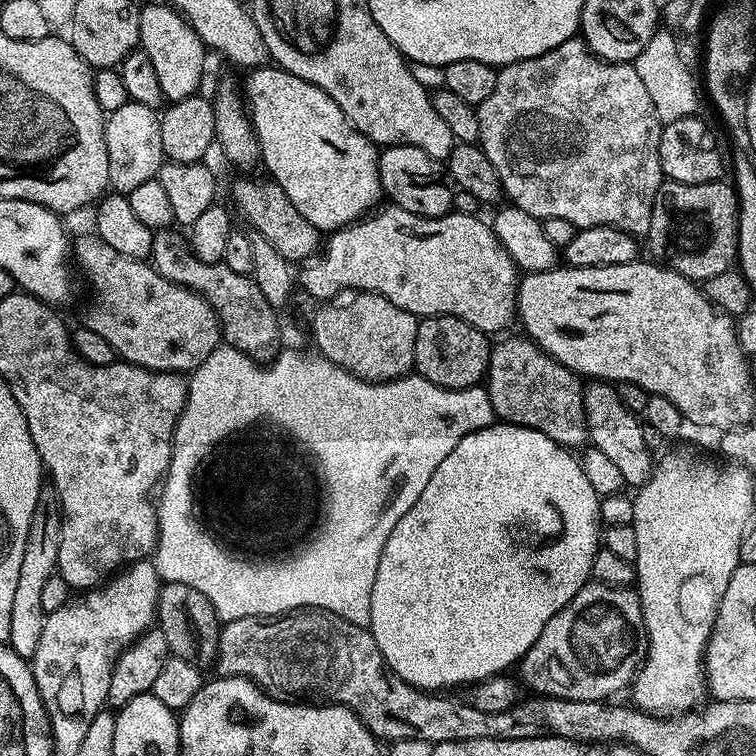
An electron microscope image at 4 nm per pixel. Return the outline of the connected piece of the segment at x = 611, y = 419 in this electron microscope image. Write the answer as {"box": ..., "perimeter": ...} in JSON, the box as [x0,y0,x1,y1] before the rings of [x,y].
{"box":[584,382,654,485],"perimeter":[[[592,382],[585,387],[584,413],[591,447],[602,450],[602,454],[610,458],[611,464],[622,474],[625,485],[645,484],[652,474],[654,456],[644,437],[645,425],[641,417],[622,406],[622,398],[618,398],[615,387],[608,382]]]}

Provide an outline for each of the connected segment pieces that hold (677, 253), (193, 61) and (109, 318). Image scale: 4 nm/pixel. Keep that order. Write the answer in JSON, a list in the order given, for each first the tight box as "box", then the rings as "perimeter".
[{"box":[646,179,740,280],"perimeter":[[[665,179],[658,186],[658,194],[654,194],[646,243],[657,261],[673,268],[687,280],[709,280],[737,263],[740,203],[735,187],[724,183],[723,179],[705,184]]]},{"box":[140,3,206,102],"perimeter":[[[167,3],[144,4],[140,10],[140,48],[150,54],[158,82],[162,85],[165,101],[175,102],[190,98],[201,91],[200,79],[204,76],[206,46],[198,38],[188,21]]]},{"box":[74,234,221,374],"perimeter":[[[89,234],[80,240],[80,245],[75,245],[74,256],[76,252],[76,260],[80,263],[80,268],[84,271],[84,276],[88,279],[88,284],[92,287],[92,305],[88,308],[82,320],[83,327],[94,330],[94,334],[102,334],[102,338],[106,338],[106,342],[110,342],[110,346],[114,346],[117,357],[125,364],[137,364],[139,368],[149,368],[151,372],[175,372],[177,374],[191,374],[196,371],[198,366],[202,366],[202,362],[206,362],[206,358],[210,358],[210,354],[221,343],[220,323],[216,321],[211,306],[204,301],[201,296],[192,291],[191,288],[181,288],[179,284],[170,282],[166,278],[162,278],[162,274],[158,274],[151,263],[143,260],[135,260],[134,258],[126,258],[126,254],[118,254],[118,250],[113,250],[110,246],[106,246],[106,242],[102,242],[99,236]]]}]

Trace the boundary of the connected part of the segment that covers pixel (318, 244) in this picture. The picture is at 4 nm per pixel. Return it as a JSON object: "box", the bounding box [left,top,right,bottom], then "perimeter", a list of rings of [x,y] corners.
{"box":[232,180,322,262],"perimeter":[[[248,180],[238,181],[232,188],[232,200],[236,203],[237,210],[249,220],[247,223],[251,228],[258,230],[258,234],[262,234],[266,238],[266,242],[270,242],[270,246],[274,246],[274,250],[278,250],[278,254],[282,254],[282,258],[286,258],[290,262],[311,261],[322,248],[321,229],[306,222],[306,218],[302,218],[302,214],[298,214],[298,210],[290,202],[290,198],[286,198],[282,186],[278,186],[274,182],[267,183],[251,184]]]}

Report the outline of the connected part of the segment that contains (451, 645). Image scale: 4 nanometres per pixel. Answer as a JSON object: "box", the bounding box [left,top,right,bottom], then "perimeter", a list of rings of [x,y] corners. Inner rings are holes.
{"box":[368,422,602,690],"perimeter":[[[493,422],[488,428],[483,428],[477,432],[466,434],[466,438],[462,438],[462,442],[458,442],[458,446],[454,446],[454,450],[450,450],[450,454],[446,454],[446,458],[442,458],[442,462],[438,462],[438,470],[434,470],[434,474],[430,474],[430,482],[426,482],[426,490],[422,490],[422,494],[418,494],[418,502],[414,502],[414,506],[410,506],[410,510],[406,510],[406,514],[402,514],[402,518],[398,518],[398,526],[394,526],[394,530],[390,530],[390,538],[386,538],[386,546],[382,546],[382,558],[378,562],[378,574],[374,578],[374,590],[370,598],[370,622],[368,628],[372,633],[374,642],[378,642],[378,650],[382,650],[382,658],[388,663],[388,668],[392,675],[402,678],[406,683],[412,684],[421,690],[444,690],[447,684],[464,684],[463,686],[471,686],[481,680],[486,680],[490,676],[498,676],[507,673],[508,667],[515,665],[523,660],[524,655],[530,650],[530,646],[534,646],[534,642],[538,638],[538,634],[542,634],[542,630],[546,626],[546,622],[550,622],[550,618],[554,618],[554,614],[558,614],[558,610],[562,610],[570,602],[570,598],[574,598],[574,594],[578,594],[580,587],[589,583],[592,575],[592,563],[594,562],[594,554],[597,548],[602,544],[602,521],[600,519],[600,497],[597,496],[594,486],[590,486],[590,478],[586,478],[583,463],[579,459],[572,457],[573,453],[565,448],[562,444],[556,444],[550,438],[546,438],[546,434],[542,434],[533,428],[523,428],[517,424],[506,424],[503,422]]]}

